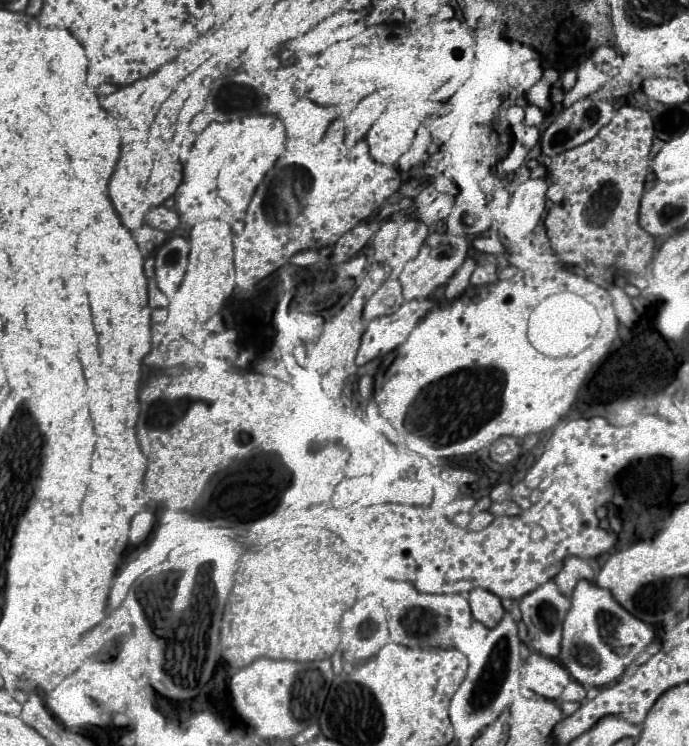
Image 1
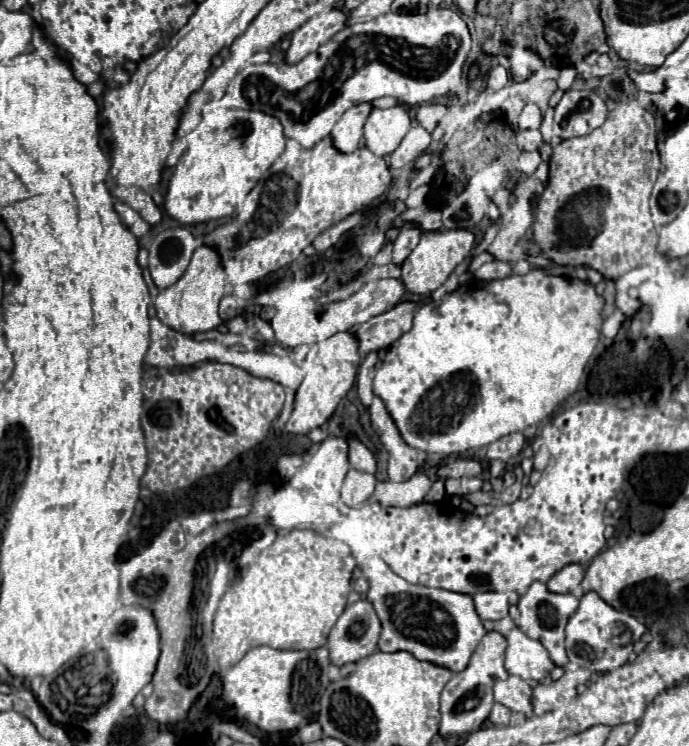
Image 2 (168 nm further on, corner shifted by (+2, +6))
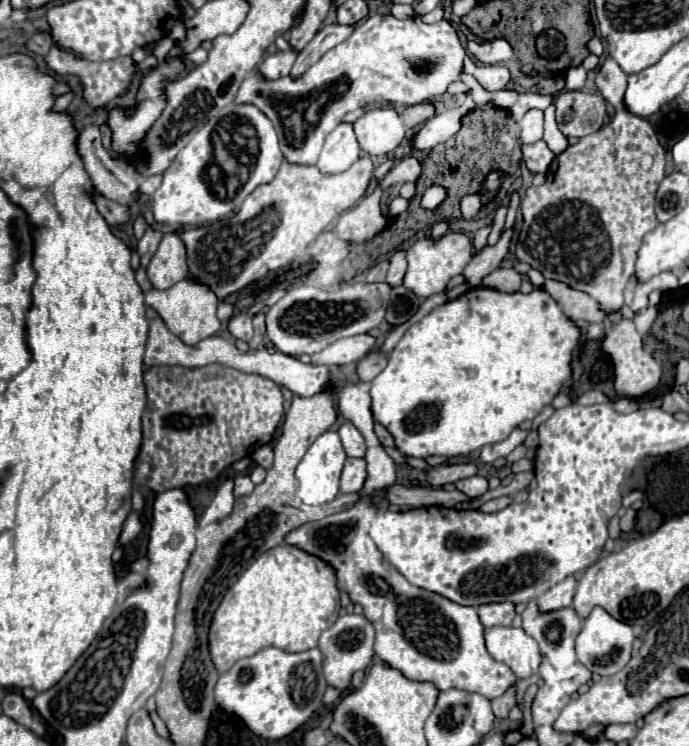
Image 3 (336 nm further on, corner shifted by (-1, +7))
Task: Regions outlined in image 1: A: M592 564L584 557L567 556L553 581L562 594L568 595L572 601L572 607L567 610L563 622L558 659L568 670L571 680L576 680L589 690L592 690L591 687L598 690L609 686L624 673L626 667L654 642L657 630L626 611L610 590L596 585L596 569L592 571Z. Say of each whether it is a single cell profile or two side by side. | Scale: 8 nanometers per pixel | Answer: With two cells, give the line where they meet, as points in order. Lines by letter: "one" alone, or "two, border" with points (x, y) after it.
A: two, border (594, 580), (582, 578), (574, 586), (570, 596)

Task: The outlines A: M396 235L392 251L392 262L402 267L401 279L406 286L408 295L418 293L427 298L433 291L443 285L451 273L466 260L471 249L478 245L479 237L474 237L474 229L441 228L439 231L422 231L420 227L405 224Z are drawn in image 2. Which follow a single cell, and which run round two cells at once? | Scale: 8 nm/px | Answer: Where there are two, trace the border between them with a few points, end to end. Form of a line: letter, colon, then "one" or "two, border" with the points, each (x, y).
A: two, border (422, 231), (415, 247), (399, 264)

